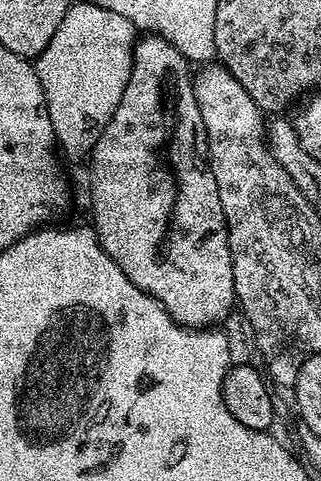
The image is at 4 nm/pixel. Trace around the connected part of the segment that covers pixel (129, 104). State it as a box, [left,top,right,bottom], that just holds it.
[88,35,236,329]

